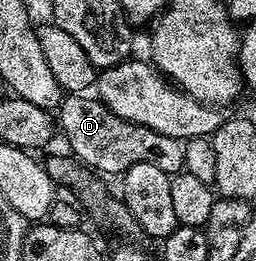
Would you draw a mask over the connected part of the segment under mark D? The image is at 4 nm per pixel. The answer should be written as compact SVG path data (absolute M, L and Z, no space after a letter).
M86 93L67 94L57 107L57 126L61 138L67 141L66 149L88 170L100 175L122 176L126 170L133 168L133 164L153 164L169 175L183 170L184 152L180 139L161 136L161 132L153 132L153 128L121 120L121 116L109 112L98 97Z

